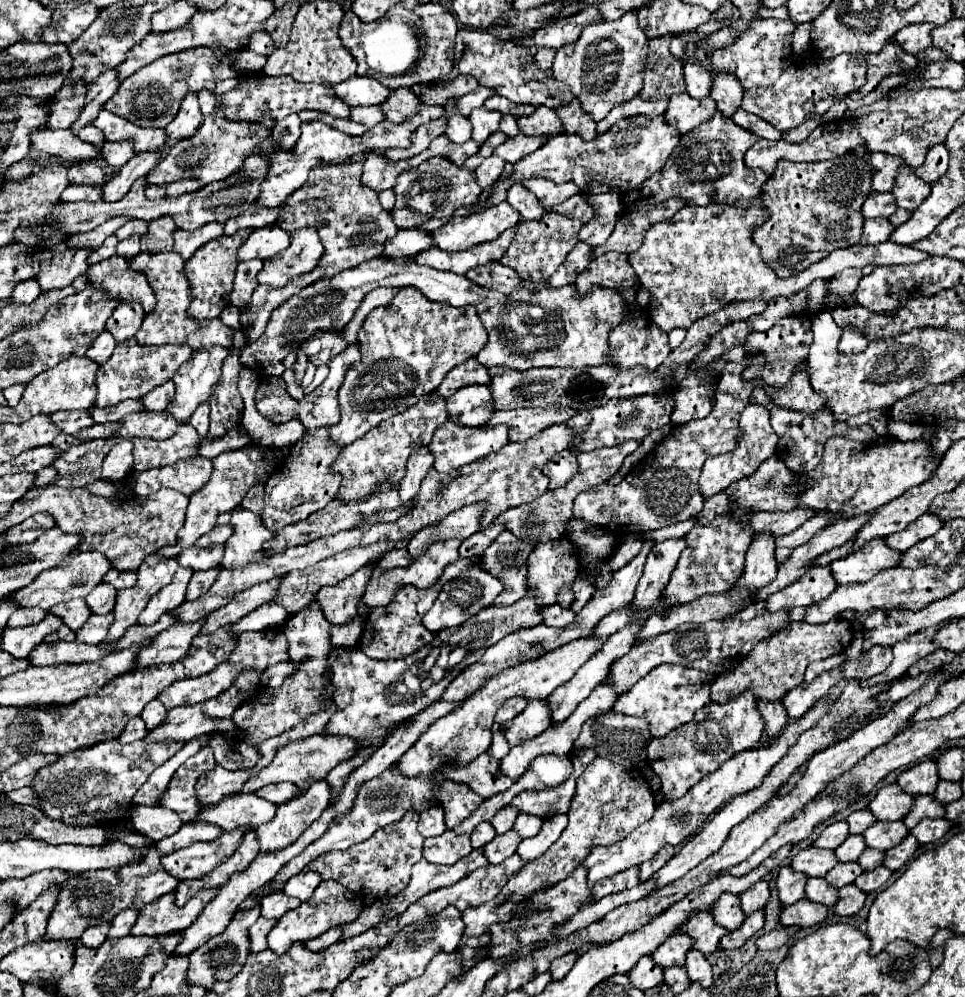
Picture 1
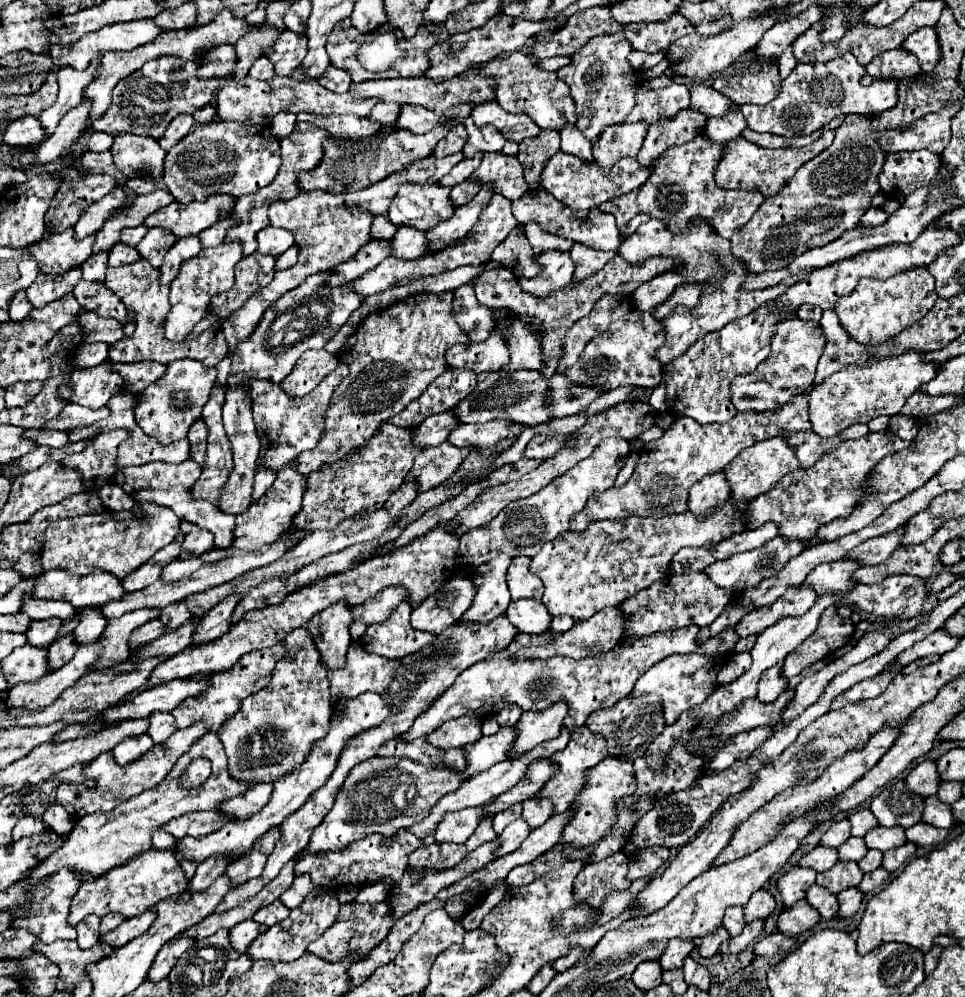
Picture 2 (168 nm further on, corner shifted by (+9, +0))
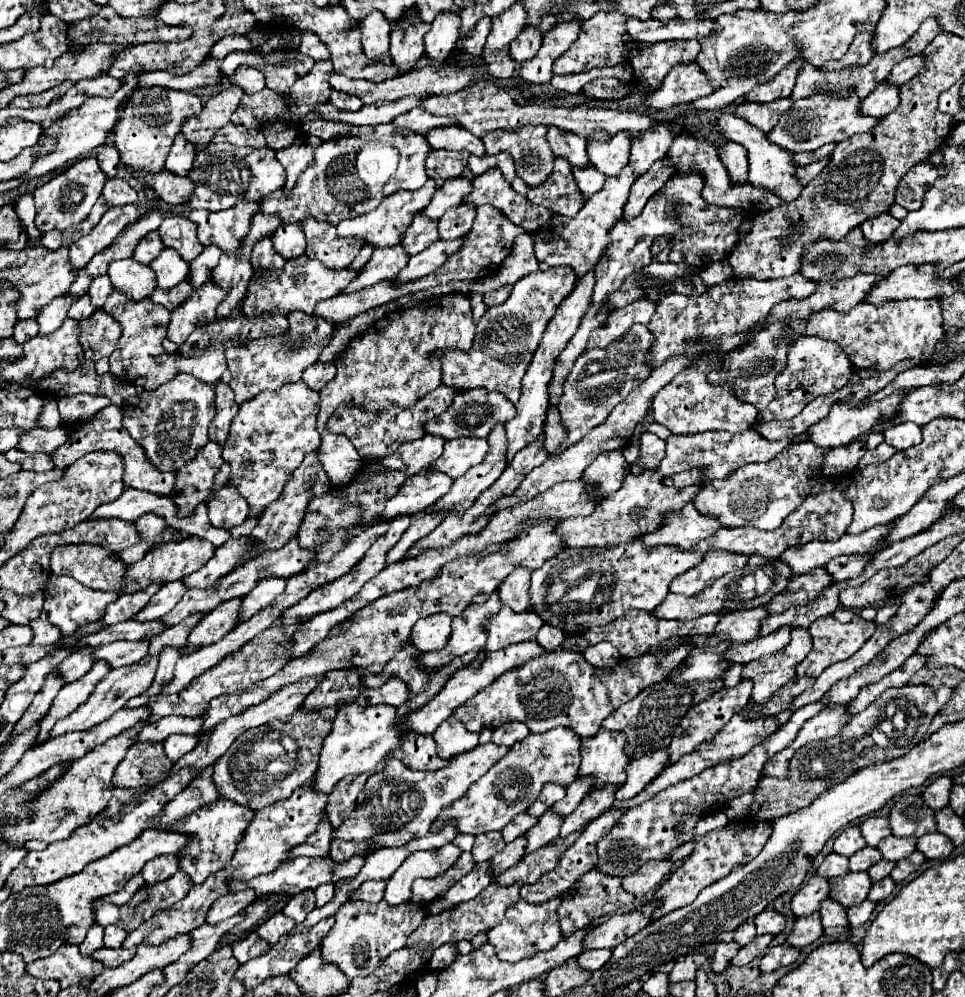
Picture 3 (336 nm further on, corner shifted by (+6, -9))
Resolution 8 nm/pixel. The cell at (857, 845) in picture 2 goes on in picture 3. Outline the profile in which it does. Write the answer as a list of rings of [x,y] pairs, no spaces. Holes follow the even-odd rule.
[[[865,847],[865,851],[857,851],[849,857],[851,871],[867,871],[871,865],[881,861],[881,853],[877,847]]]

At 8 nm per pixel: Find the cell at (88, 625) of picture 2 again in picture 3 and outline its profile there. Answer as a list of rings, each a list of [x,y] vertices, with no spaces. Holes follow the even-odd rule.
[[[89,647],[81,649],[81,651],[75,651],[71,653],[57,669],[57,677],[63,681],[63,683],[73,683],[77,679],[81,679],[93,665],[93,659],[91,659],[91,651]]]

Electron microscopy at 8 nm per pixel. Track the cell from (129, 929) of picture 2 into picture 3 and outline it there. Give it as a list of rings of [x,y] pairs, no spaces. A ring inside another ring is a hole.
[[[103,947],[103,949],[99,949],[99,951],[95,951],[91,957],[95,959],[95,961],[101,961],[105,967],[121,967],[123,965],[123,961],[129,961],[131,957],[133,957],[135,953],[133,951],[129,951],[129,949],[117,949],[117,951],[113,951],[113,949],[107,949],[107,947]]]

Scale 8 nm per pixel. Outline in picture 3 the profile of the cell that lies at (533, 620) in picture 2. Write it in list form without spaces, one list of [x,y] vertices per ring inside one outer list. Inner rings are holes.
[[[501,607],[499,613],[485,621],[487,629],[487,651],[499,651],[511,643],[521,643],[525,639],[533,639],[537,629],[543,625],[541,617],[533,611],[515,613],[509,607]]]

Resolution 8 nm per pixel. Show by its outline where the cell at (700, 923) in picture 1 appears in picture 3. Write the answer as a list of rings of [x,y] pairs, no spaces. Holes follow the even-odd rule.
[[[731,941],[731,943],[717,943],[715,957],[711,961],[711,969],[715,973],[721,973],[731,963],[731,959],[737,955],[737,951],[739,951],[739,945],[735,941]]]

